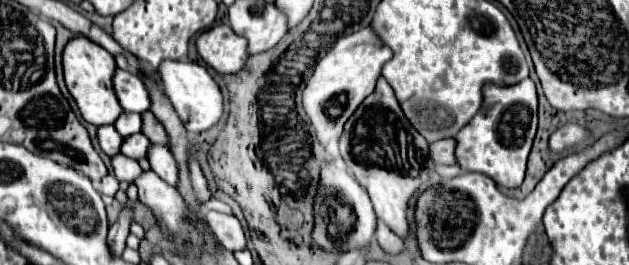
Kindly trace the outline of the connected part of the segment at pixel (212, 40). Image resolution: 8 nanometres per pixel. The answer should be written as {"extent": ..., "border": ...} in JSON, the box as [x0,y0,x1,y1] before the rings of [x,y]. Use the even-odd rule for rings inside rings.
{"extent":[197,26,249,74],"border":[[[213,26],[197,38],[201,58],[221,74],[237,74],[249,60],[247,40],[233,32],[231,26]]]}

